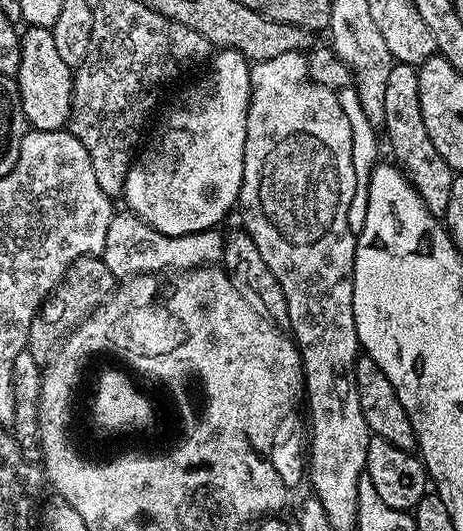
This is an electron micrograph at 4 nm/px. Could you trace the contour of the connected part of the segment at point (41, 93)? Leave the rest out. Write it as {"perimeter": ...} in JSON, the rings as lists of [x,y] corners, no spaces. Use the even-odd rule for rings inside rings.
{"perimeter":[[[23,27],[20,32],[20,66],[17,74],[18,93],[20,94],[20,106],[24,110],[24,118],[27,125],[33,131],[56,130],[63,131],[70,122],[70,107],[74,101],[74,72],[68,66],[68,62],[60,59],[56,51],[56,38],[53,31],[48,28]]]}

